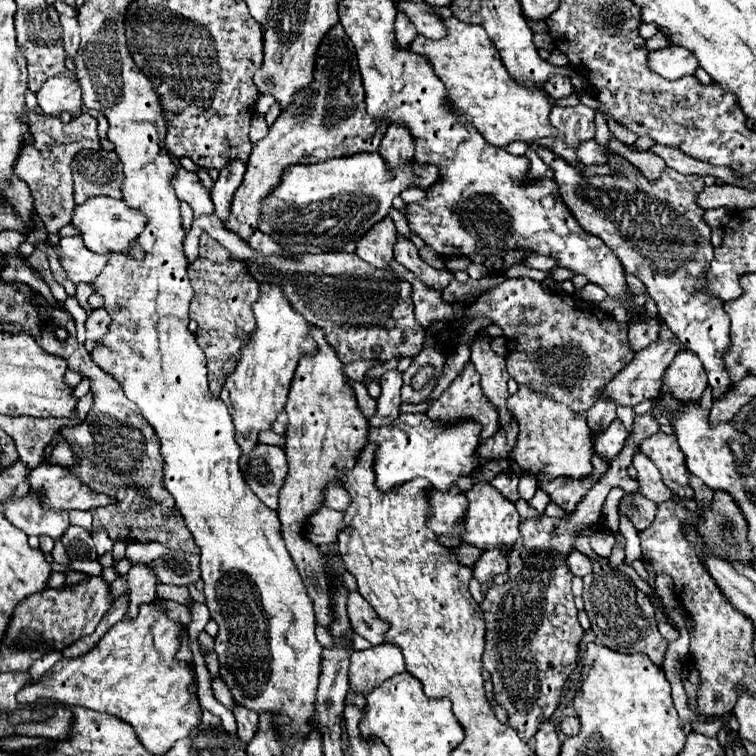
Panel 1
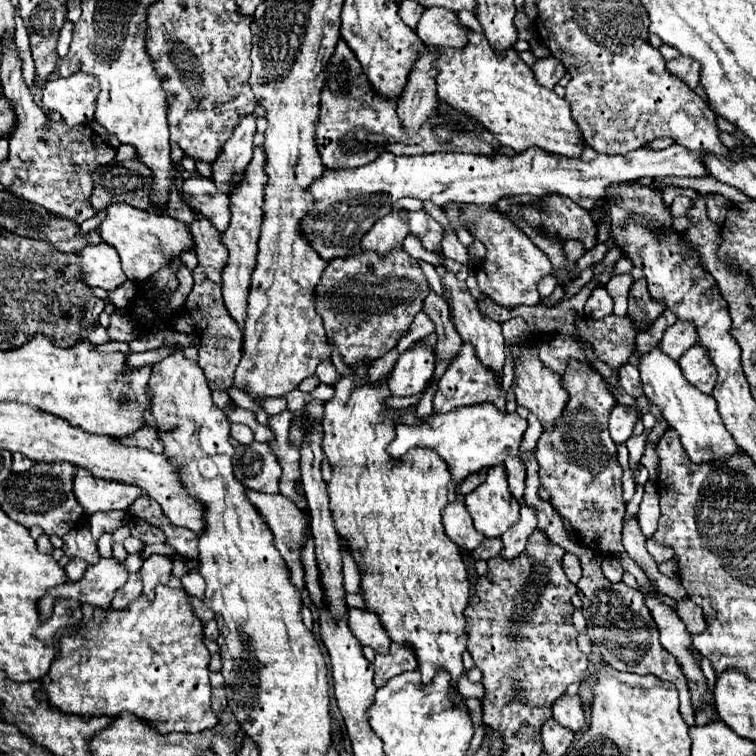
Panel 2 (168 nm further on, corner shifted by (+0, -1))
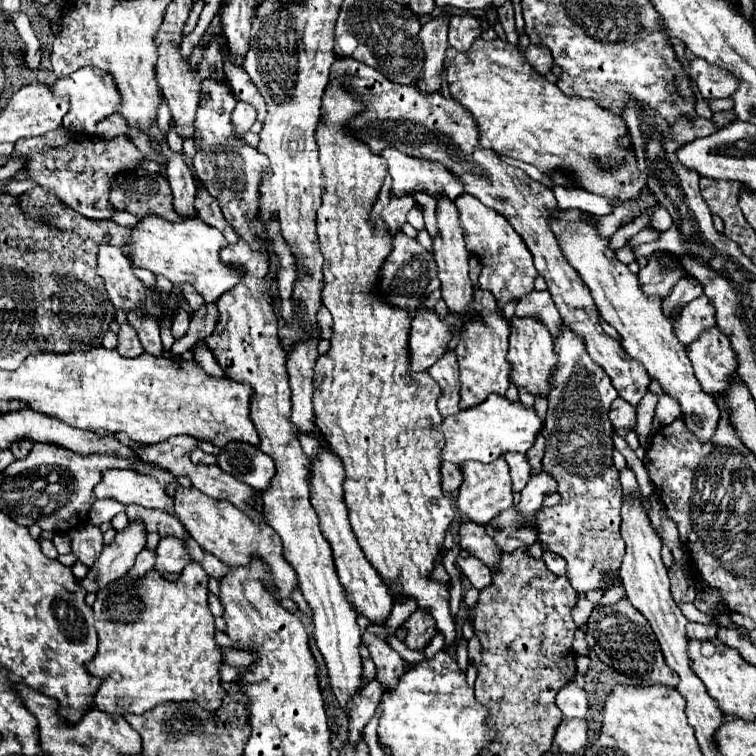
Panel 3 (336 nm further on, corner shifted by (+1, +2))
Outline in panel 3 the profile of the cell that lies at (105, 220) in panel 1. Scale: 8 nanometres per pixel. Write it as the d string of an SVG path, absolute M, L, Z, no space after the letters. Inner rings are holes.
M144 216L142 222L132 228L130 246L134 250L132 260L136 266L146 268L154 274L162 274L172 284L192 284L198 294L202 294L204 302L216 302L226 290L236 286L244 274L242 266L224 262L220 258L222 246L228 246L226 238L198 218L168 222L158 216Z

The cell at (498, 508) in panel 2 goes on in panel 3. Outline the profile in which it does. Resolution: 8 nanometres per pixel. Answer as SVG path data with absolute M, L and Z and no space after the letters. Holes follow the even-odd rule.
M498 458L498 462L482 464L482 462L462 462L462 486L458 494L458 508L476 524L488 524L494 516L498 516L502 510L510 508L514 504L512 500L512 482L510 482L510 470L506 466L504 458Z

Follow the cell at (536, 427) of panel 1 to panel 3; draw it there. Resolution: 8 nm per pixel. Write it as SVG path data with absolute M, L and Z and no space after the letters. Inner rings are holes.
M512 316L512 320L510 320L510 348L508 348L506 360L512 364L510 376L512 376L516 386L526 388L534 396L548 394L548 390L550 390L548 380L552 374L552 368L556 366L556 352L554 352L552 336L550 336L548 328L540 322L540 318L536 318L536 316L524 316L524 318Z

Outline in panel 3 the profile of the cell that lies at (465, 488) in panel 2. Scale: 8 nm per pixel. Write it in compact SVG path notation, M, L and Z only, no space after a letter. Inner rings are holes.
M442 460L440 464L440 478L442 478L442 490L446 494L452 494L460 488L460 482L462 482L462 476L460 476L460 470L456 464L450 464L446 460Z

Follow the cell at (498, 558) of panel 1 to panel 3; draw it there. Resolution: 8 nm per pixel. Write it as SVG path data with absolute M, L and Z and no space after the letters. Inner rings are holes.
M542 468L540 472L536 472L536 474L530 476L530 482L528 482L526 488L522 490L522 500L520 500L520 504L516 504L524 522L528 522L528 520L536 514L536 510L542 508L544 498L546 498L548 494L554 494L554 492L558 490L556 486L558 486L556 480L554 480L552 474L548 474L544 468Z

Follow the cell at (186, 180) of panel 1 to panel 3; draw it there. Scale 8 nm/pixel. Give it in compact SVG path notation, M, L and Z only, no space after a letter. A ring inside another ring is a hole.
M198 188L194 208L198 210L198 218L200 218L202 222L206 222L208 226L218 228L230 244L238 242L238 236L234 234L232 226L226 222L224 214L222 214L222 208L218 206L218 202L216 202L216 200L214 200L214 198L204 190L204 188Z

